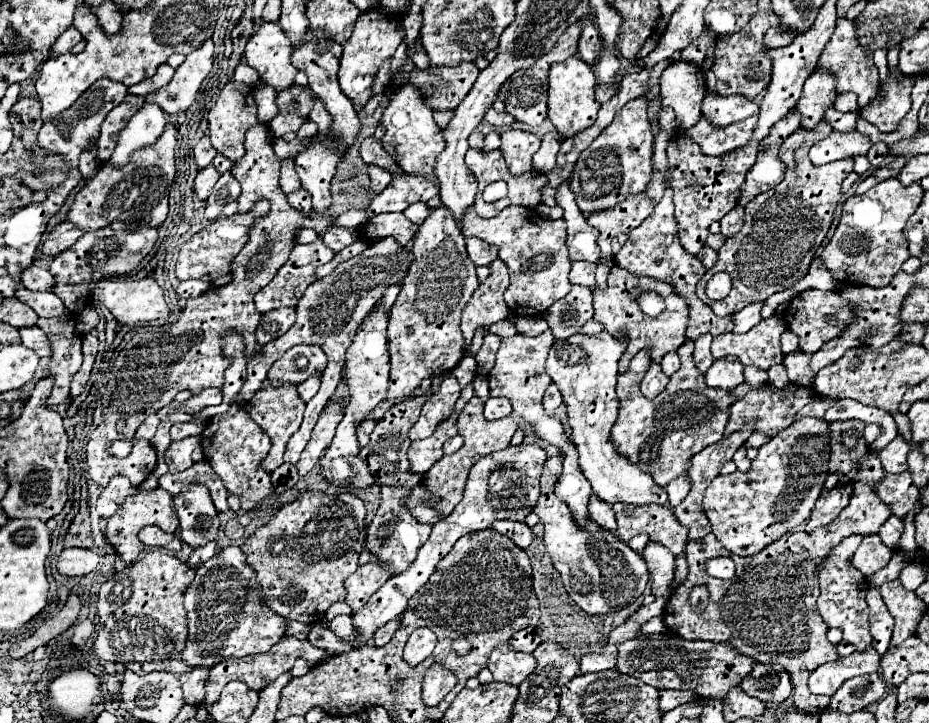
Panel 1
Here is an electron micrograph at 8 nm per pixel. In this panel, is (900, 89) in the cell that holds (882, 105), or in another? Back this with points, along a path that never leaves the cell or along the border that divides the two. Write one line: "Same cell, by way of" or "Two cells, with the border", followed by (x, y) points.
Same cell, by way of (891, 95)

